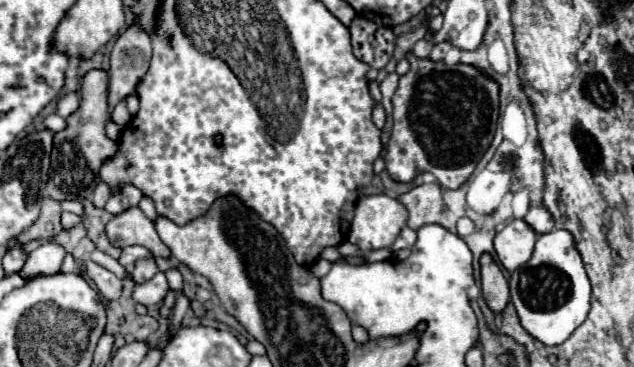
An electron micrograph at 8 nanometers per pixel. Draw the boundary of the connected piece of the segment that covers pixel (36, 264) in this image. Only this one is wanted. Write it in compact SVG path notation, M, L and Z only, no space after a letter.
M44 241L38 249L34 249L22 267L20 275L22 277L32 277L32 275L54 275L60 271L62 261L66 257L66 249L56 243L56 241Z

